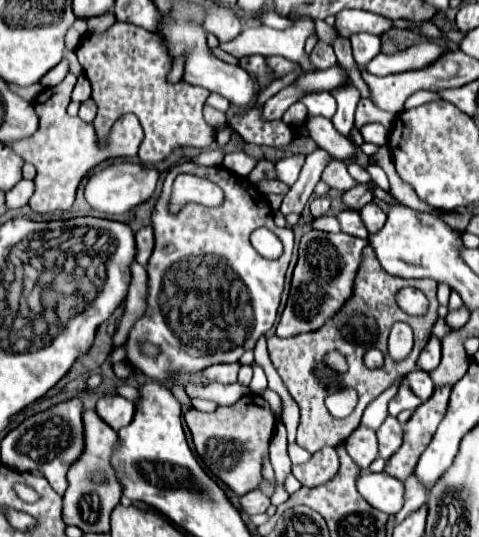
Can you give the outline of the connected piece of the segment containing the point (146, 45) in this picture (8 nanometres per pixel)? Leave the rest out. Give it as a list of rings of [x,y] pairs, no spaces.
[[[114,22],[104,34],[84,34],[76,56],[92,84],[92,100],[98,106],[94,126],[102,140],[120,116],[132,112],[142,122],[146,136],[138,152],[142,164],[158,164],[174,148],[208,148],[214,142],[214,130],[202,116],[202,106],[210,92],[182,80],[178,84],[166,82],[172,60],[156,34],[128,22]]]

